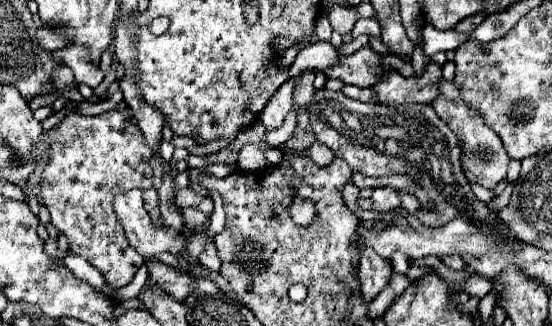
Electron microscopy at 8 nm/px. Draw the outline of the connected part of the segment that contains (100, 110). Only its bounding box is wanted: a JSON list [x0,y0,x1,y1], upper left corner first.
[77,90,123,116]

